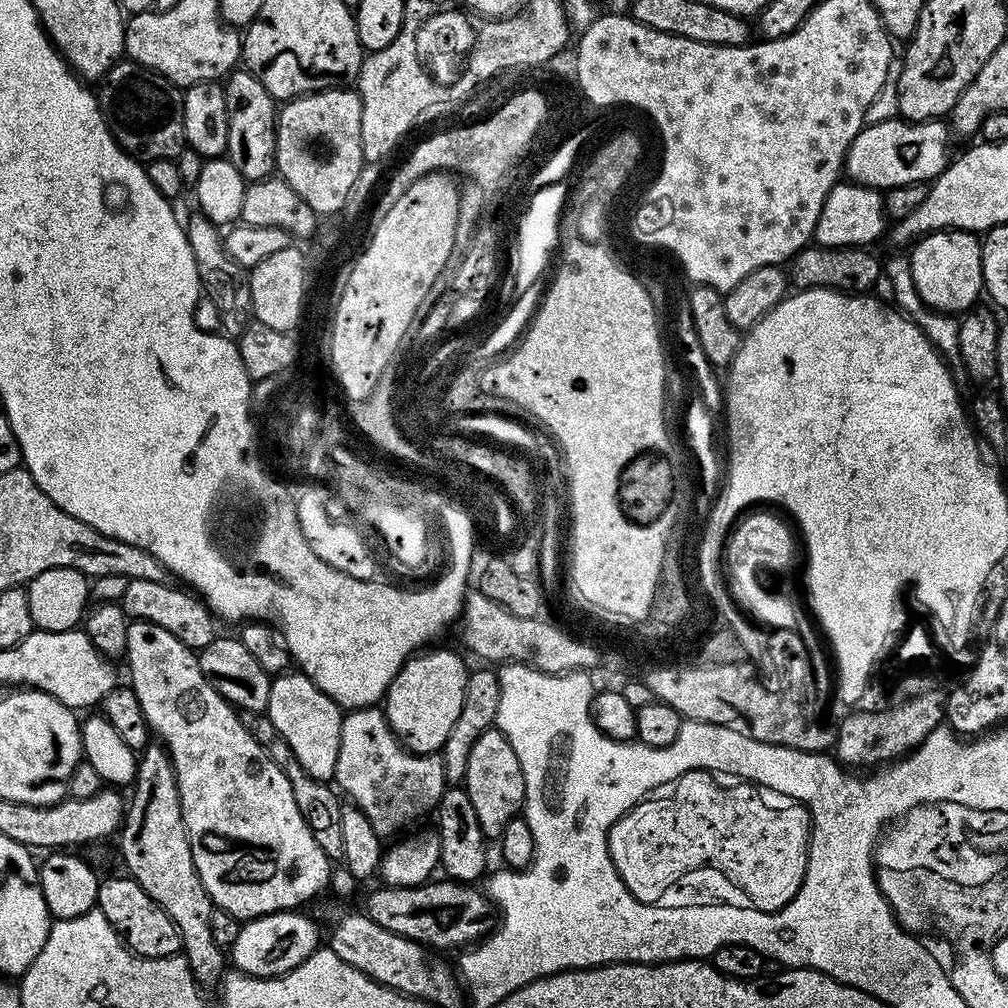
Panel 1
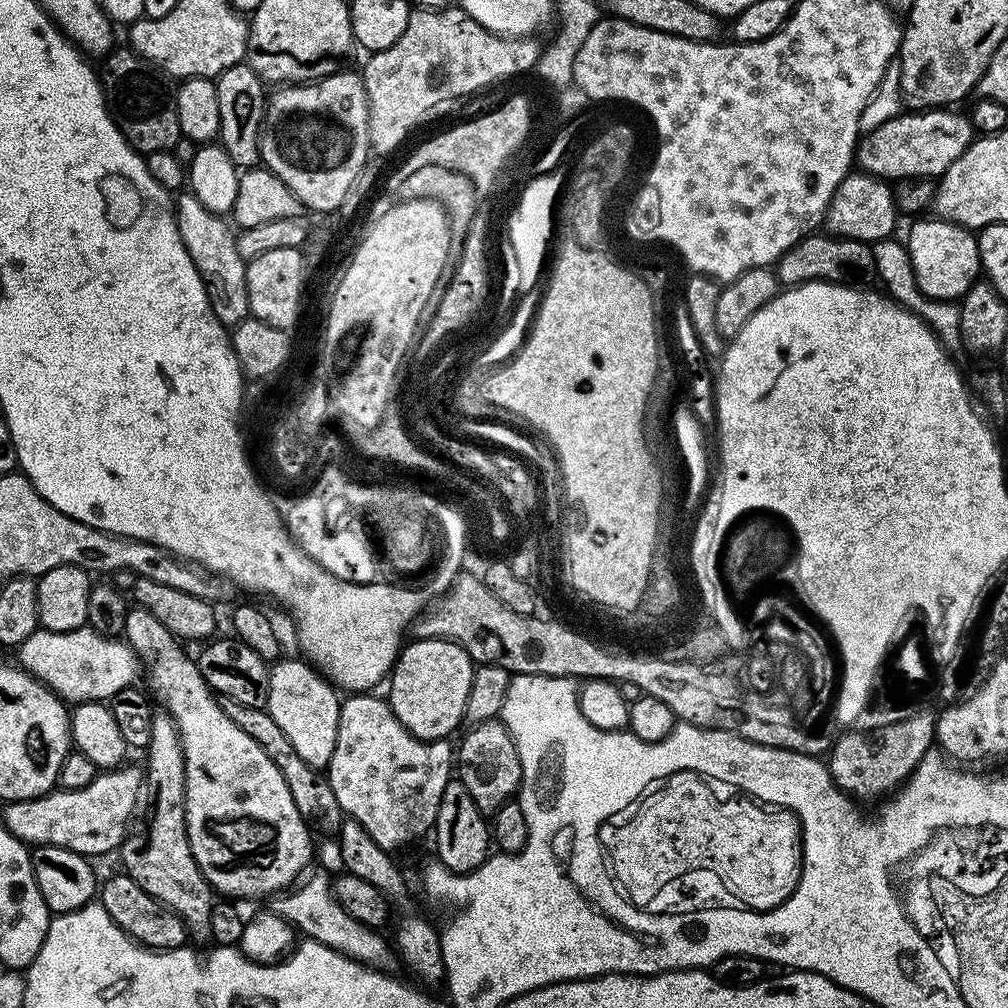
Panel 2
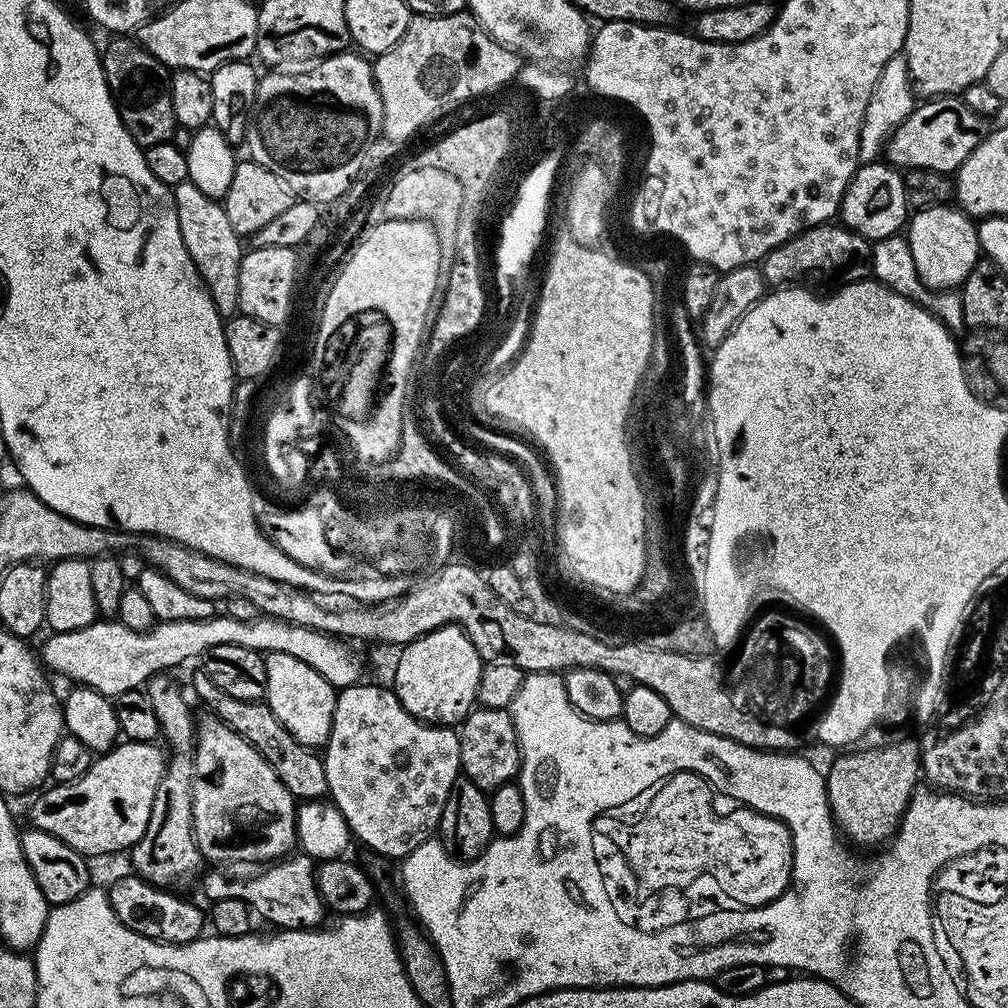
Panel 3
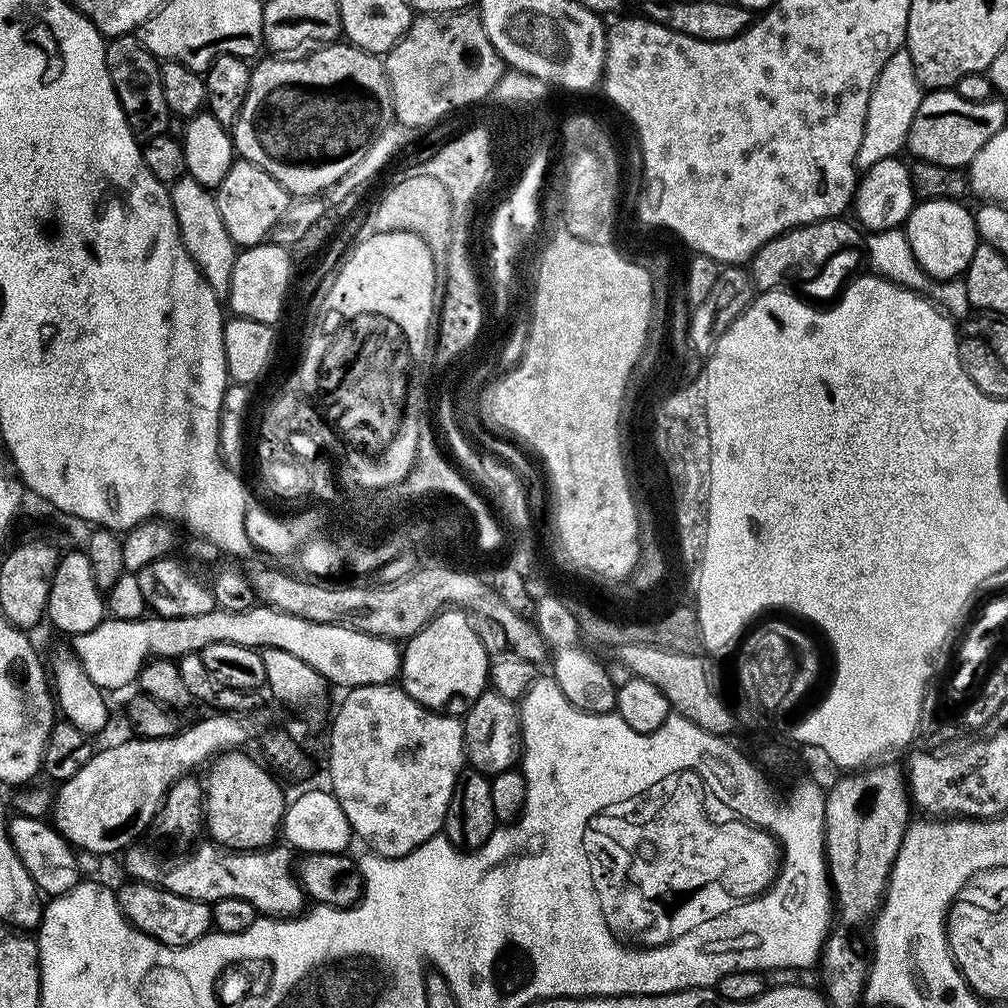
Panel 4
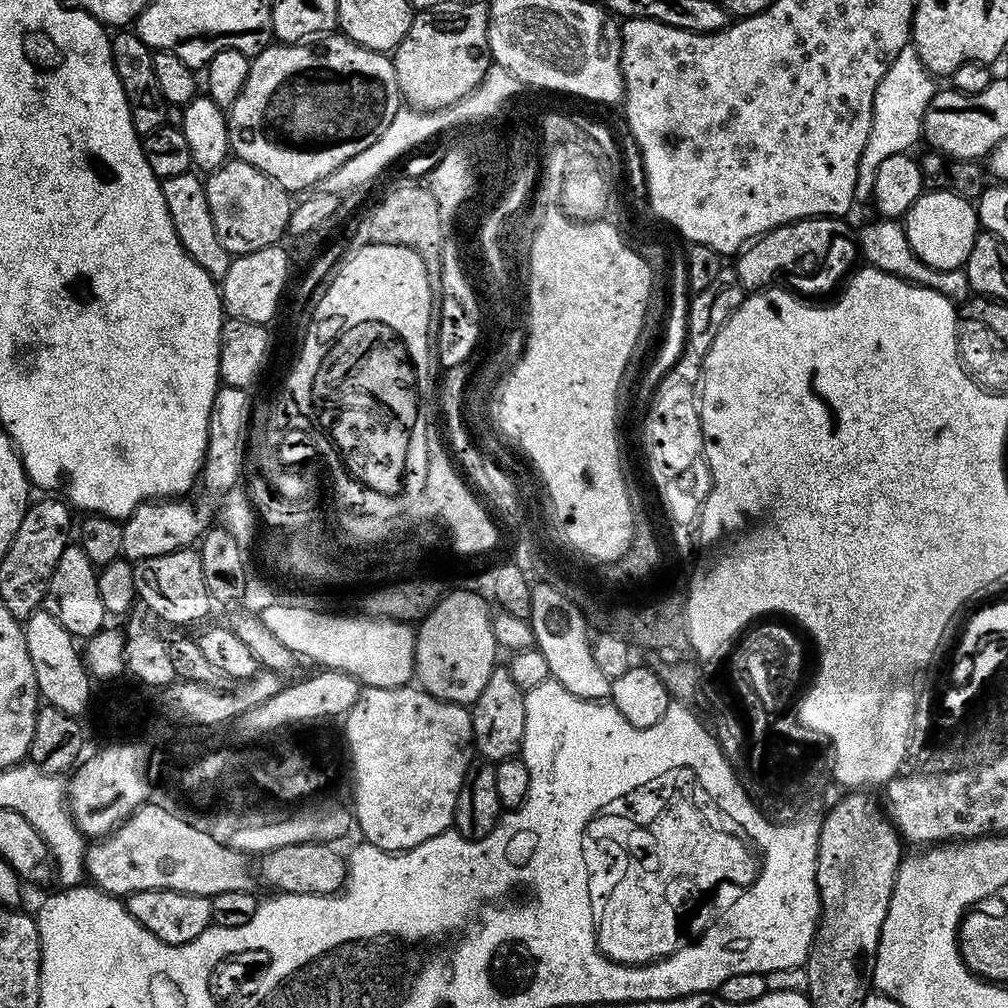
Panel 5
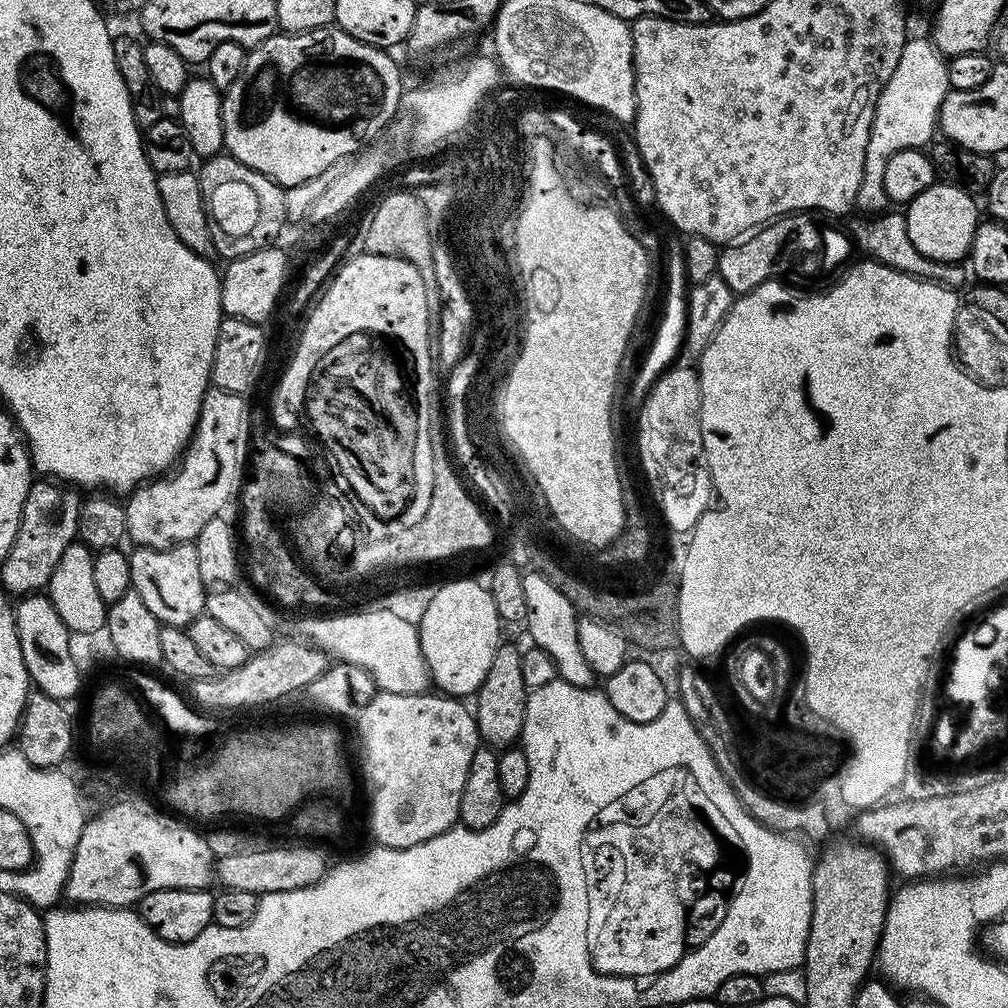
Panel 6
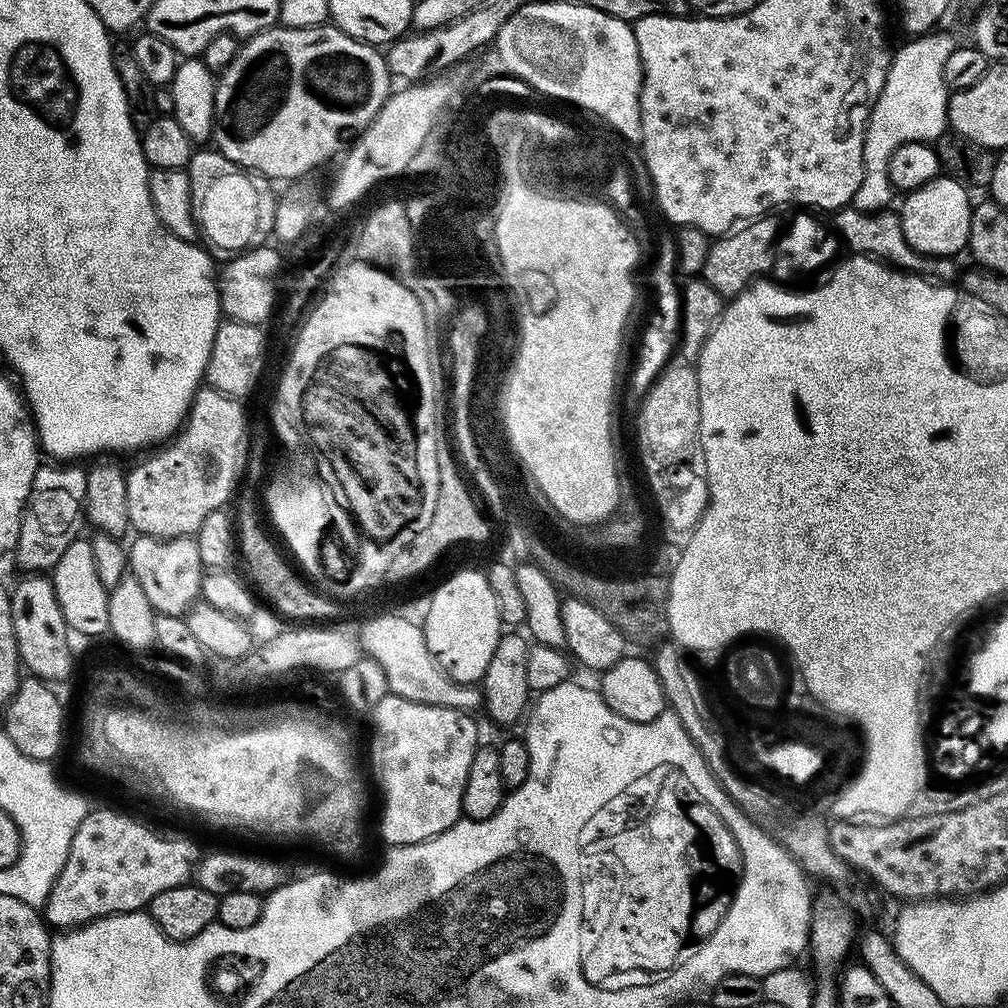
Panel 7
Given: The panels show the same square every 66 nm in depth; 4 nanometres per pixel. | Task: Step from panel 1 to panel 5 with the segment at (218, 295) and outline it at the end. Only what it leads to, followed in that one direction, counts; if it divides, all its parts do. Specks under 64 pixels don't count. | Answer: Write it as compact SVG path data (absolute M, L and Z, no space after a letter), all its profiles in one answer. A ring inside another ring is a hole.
M195 171L186 174L174 174L174 178L160 181L162 198L166 198L166 206L170 210L170 218L174 222L174 230L190 258L206 270L213 280L223 280L226 270L230 270L232 253L218 242L218 230L214 230L214 214L210 214L210 202L206 202L204 180Z

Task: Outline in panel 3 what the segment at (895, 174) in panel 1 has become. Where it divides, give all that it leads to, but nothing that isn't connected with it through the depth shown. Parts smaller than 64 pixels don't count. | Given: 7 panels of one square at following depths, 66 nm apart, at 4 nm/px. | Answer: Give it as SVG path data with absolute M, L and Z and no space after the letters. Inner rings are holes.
M938 96L925 99L917 103L912 113L892 131L892 136L886 145L887 163L901 169L921 168L922 170L938 170L939 172L955 173L956 169L970 158L970 154L983 142L990 131L989 121L985 117L974 114L970 106L966 106L963 99L956 96Z

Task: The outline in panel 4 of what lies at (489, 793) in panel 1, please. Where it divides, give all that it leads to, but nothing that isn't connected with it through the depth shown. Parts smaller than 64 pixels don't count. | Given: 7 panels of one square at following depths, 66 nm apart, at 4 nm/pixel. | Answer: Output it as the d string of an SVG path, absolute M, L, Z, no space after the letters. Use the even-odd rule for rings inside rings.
M485 690L463 713L464 750L466 760L485 776L491 778L500 772L517 767L522 756L520 710L517 701L506 698L494 690Z

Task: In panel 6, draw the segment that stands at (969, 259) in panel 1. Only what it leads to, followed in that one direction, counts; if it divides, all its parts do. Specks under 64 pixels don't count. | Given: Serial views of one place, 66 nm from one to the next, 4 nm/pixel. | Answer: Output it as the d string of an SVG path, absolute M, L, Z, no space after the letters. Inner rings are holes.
M959 183L931 184L906 205L904 221L910 234L910 242L914 242L918 251L926 254L926 258L931 260L947 264L963 261L970 250L970 242L974 238L974 230L978 223L976 200L977 197Z

